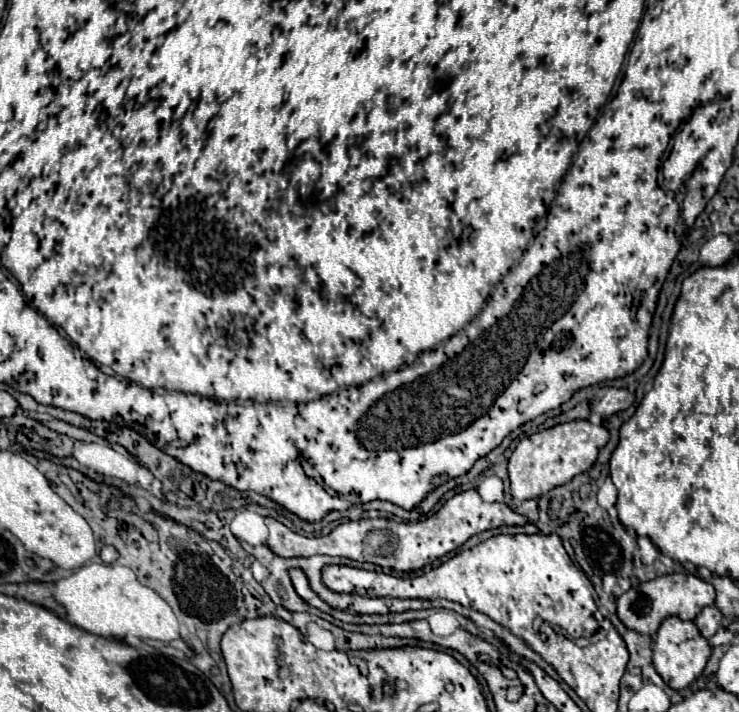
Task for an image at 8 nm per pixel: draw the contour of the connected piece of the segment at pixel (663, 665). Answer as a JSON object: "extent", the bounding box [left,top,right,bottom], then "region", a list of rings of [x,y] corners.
{"extent":[652,617,712,691],"region":[[[668,617],[660,625],[652,651],[654,651],[654,669],[664,679],[664,683],[676,691],[692,685],[700,677],[700,673],[704,671],[704,667],[712,655],[712,647],[708,643],[708,639],[702,637],[702,633],[696,629],[696,625],[692,621],[680,621],[678,617]]]}

